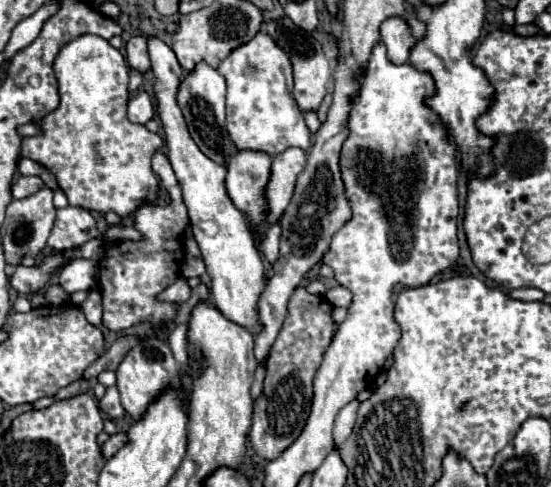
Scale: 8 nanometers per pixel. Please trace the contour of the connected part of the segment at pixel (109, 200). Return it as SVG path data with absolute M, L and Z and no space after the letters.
M82 35L64 45L54 61L54 73L58 79L60 105L40 125L42 135L22 139L22 157L28 157L46 167L58 181L58 187L66 193L68 203L96 211L114 211L120 217L128 217L138 205L148 199L148 193L158 191L158 177L152 171L152 155L162 147L162 137L148 131L144 125L130 123L126 117L128 93L128 65L118 49L98 35Z

